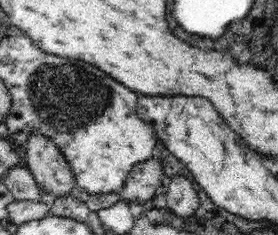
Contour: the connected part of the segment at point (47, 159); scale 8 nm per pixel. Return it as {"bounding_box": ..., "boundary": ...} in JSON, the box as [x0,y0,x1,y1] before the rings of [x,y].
{"bounding_box":[23,134,76,197],"boundary":[[[42,134],[29,136],[23,151],[23,165],[32,173],[37,189],[43,194],[54,193],[57,197],[68,194],[76,184],[76,178],[64,154]]]}

